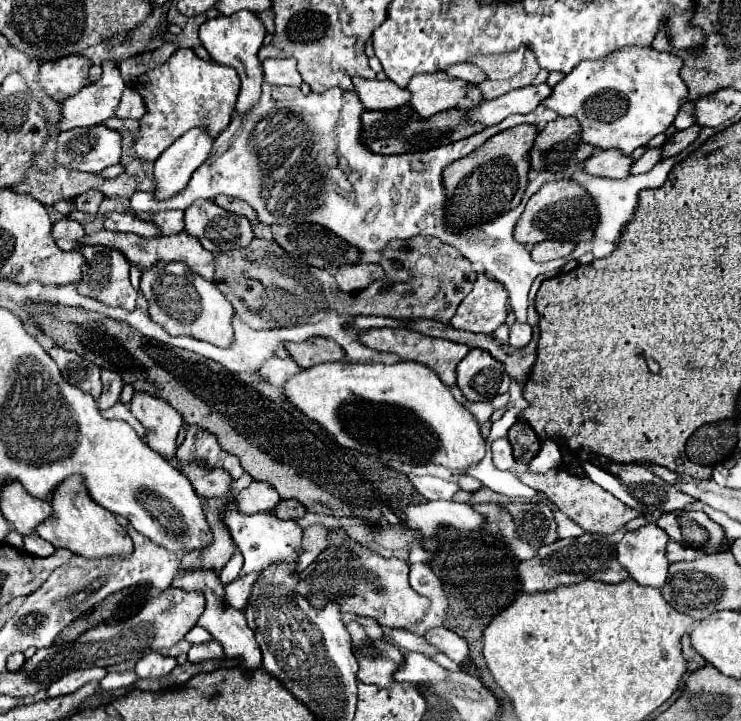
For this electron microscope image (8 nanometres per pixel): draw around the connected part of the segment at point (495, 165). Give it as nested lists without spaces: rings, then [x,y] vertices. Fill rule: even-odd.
[[[521,124],[491,136],[471,154],[455,160],[443,170],[445,186],[445,226],[459,234],[463,228],[473,228],[497,218],[519,206],[529,174],[529,150],[537,138],[537,128]]]

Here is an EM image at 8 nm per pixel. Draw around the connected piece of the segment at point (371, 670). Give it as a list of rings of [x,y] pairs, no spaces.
[[[355,616],[355,620],[349,620],[345,626],[351,634],[353,654],[359,662],[359,682],[377,684],[383,688],[391,686],[393,684],[393,672],[399,668],[399,664],[403,664],[401,650],[397,650],[397,646],[381,640],[383,628],[375,620],[361,618],[361,616],[359,618]]]

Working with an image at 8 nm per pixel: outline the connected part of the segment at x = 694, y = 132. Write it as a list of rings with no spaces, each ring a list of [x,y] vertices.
[[[695,124],[695,126],[689,126],[687,130],[675,132],[675,134],[661,146],[661,160],[679,154],[679,152],[685,150],[697,136],[699,136],[699,126],[697,126],[697,124]]]

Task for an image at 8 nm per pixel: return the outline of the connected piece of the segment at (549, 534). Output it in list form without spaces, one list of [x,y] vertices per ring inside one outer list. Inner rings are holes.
[[[509,502],[503,508],[513,516],[517,526],[517,536],[531,544],[535,550],[543,544],[553,544],[559,540],[557,522],[547,504],[541,502]]]

